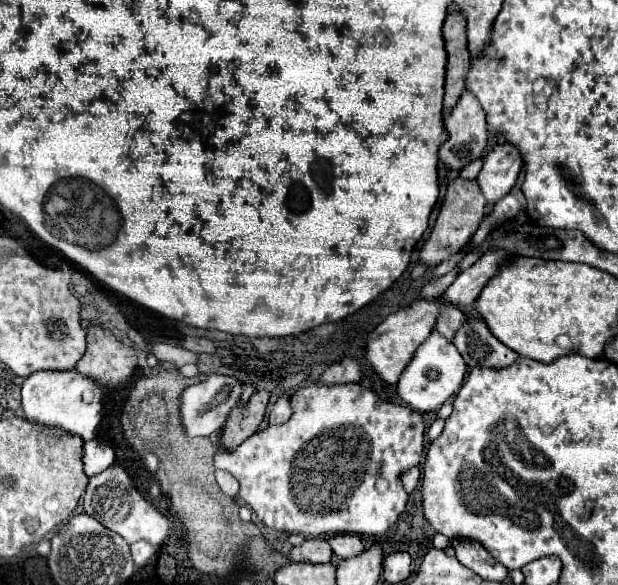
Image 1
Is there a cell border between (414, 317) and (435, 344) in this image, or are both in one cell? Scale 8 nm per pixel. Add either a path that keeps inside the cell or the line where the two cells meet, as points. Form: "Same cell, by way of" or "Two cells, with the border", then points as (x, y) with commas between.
Two cells, with the border (395, 385), (398, 383), (402, 371), (410, 363), (410, 359), (418, 350), (418, 347), (428, 339), (430, 333), (435, 328)

